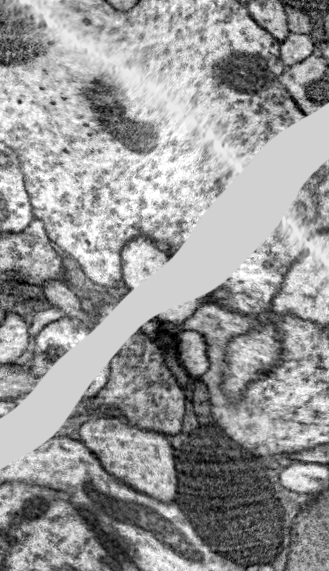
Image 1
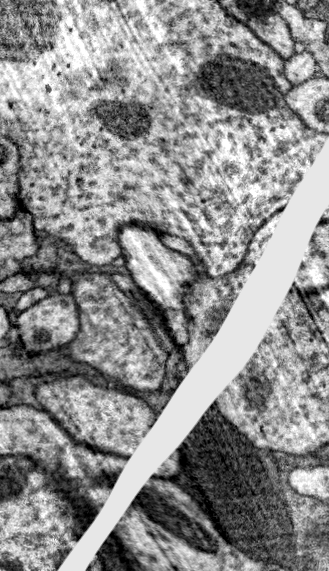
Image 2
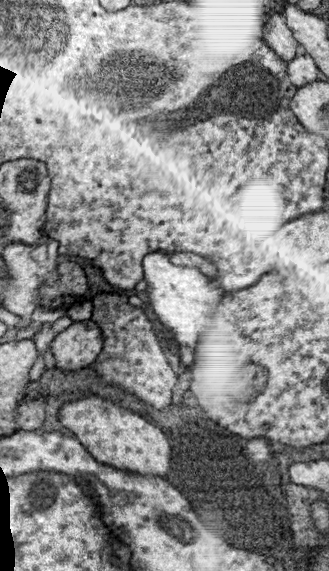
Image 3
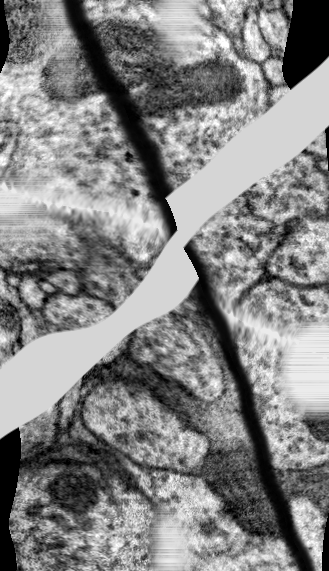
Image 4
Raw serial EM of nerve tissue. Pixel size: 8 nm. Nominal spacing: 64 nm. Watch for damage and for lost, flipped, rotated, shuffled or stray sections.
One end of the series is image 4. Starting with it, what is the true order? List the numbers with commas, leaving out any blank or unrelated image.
4, 3, 2, 1

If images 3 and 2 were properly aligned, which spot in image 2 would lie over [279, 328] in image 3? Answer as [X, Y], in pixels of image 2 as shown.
[283, 338]

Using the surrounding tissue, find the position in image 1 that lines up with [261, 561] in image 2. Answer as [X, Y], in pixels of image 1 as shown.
[252, 564]

